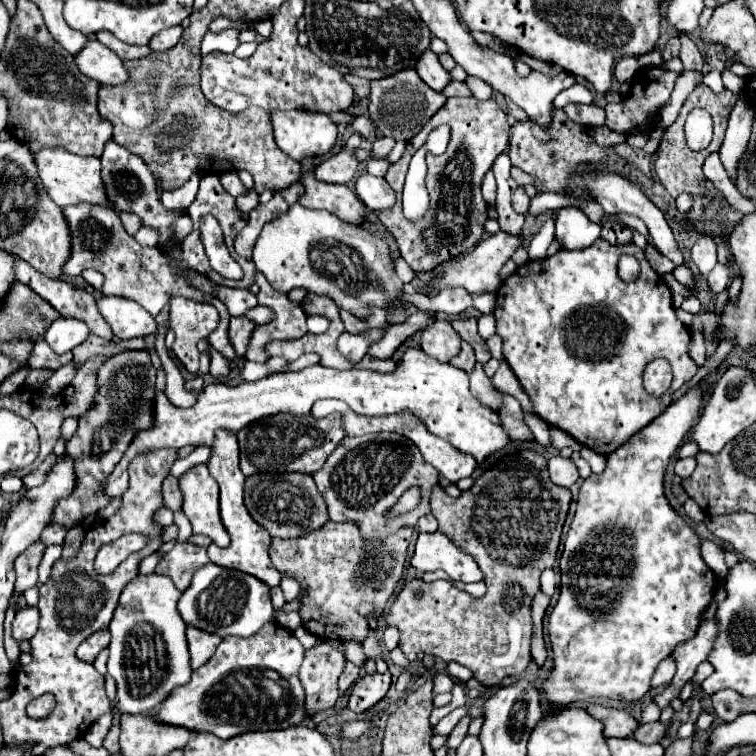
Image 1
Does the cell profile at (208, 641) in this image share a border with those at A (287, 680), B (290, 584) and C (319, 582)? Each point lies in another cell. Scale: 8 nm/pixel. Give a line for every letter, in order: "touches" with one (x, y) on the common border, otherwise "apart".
A: touches (209, 657)
B: apart
C: apart

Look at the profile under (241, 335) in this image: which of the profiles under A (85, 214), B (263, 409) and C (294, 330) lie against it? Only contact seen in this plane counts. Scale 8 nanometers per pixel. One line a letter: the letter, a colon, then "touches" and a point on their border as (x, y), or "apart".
A: touches (228, 339)
B: apart
C: touches (249, 339)

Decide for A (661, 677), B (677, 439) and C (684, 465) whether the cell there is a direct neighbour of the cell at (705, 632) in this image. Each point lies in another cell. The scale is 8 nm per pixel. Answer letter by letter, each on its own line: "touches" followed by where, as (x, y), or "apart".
A: touches (674, 674)
B: touches (688, 640)
C: apart

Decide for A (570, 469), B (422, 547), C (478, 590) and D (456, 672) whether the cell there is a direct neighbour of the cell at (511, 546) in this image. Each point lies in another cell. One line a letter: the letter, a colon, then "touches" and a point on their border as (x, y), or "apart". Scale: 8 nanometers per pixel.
A: touches (550, 478)
B: touches (463, 551)
C: touches (468, 592)
D: touches (462, 665)

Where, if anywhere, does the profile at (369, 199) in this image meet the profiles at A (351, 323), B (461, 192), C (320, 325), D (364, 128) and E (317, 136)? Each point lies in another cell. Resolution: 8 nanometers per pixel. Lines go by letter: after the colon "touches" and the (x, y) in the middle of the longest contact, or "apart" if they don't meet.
A: apart
B: touches (395, 195)
C: apart
D: apart
E: apart

